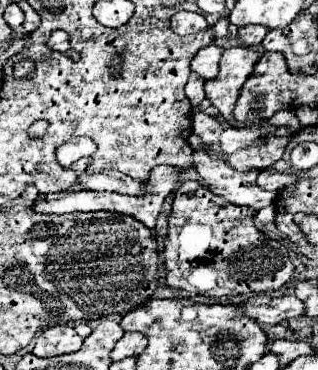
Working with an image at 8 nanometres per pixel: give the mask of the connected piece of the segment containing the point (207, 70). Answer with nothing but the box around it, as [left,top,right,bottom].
[190,45,224,81]

